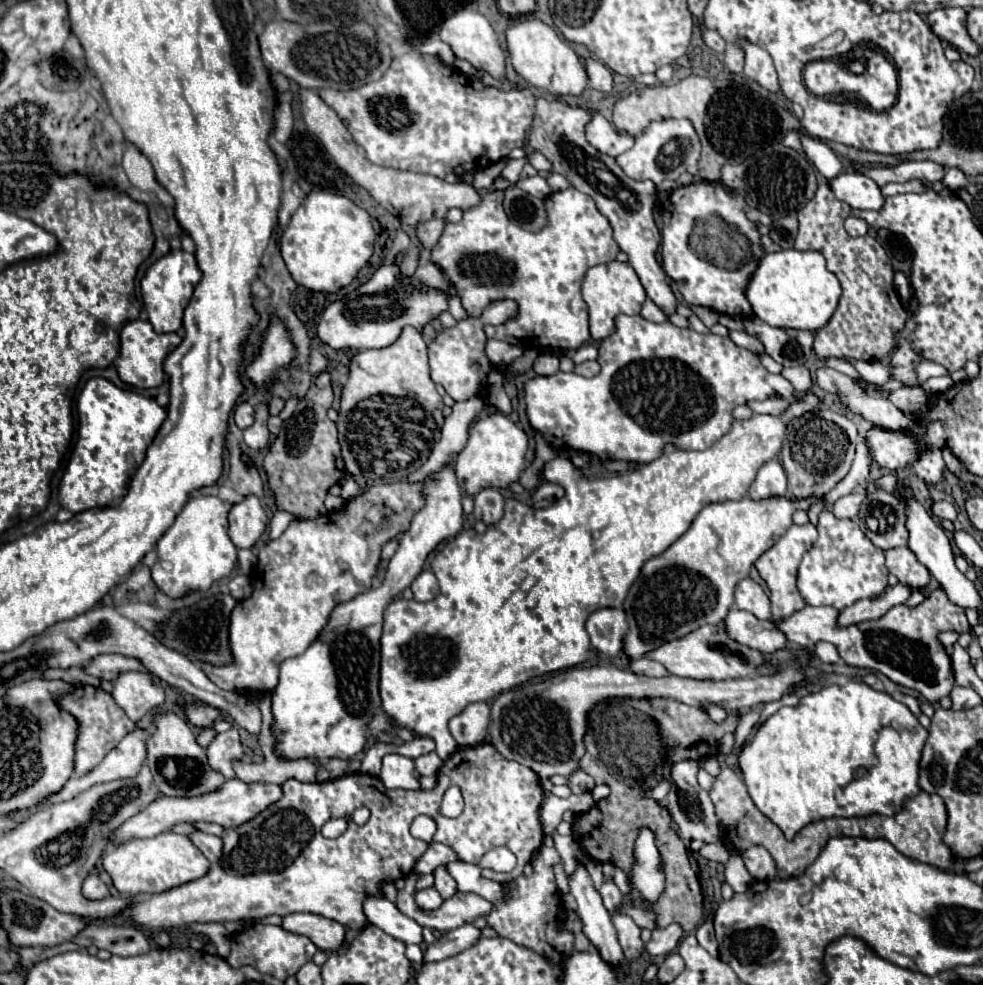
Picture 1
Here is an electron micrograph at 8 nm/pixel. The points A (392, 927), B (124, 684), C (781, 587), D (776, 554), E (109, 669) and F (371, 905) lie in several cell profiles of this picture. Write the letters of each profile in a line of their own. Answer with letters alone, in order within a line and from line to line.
A F
B
C D
E

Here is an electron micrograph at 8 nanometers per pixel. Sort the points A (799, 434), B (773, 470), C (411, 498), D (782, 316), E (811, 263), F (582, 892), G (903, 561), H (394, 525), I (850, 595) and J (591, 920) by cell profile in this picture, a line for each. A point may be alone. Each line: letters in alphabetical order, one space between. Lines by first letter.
A
B
C H
D E
F J
G
I

